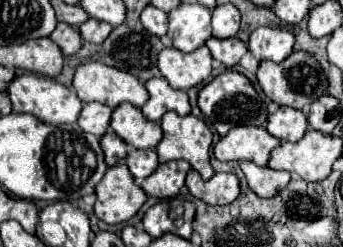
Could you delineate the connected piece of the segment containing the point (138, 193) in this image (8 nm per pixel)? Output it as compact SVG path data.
M124 162L106 170L96 186L94 214L106 224L120 224L130 220L146 202L144 190L134 182Z

